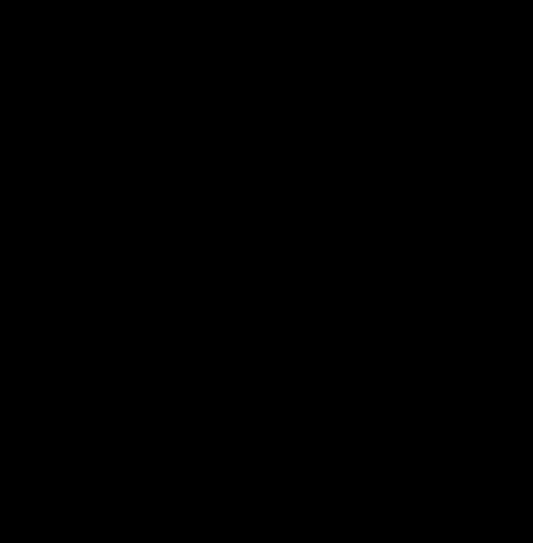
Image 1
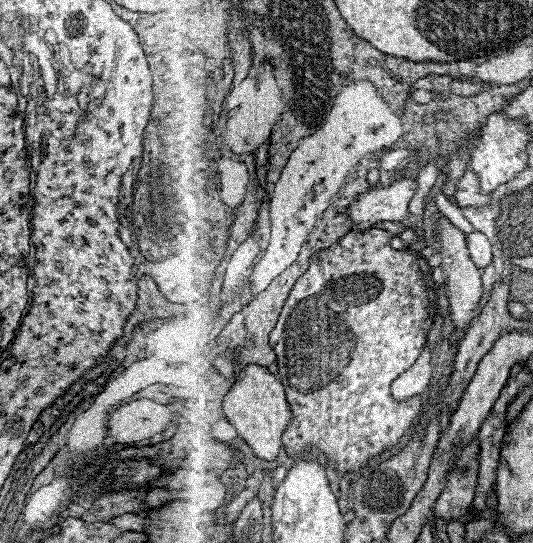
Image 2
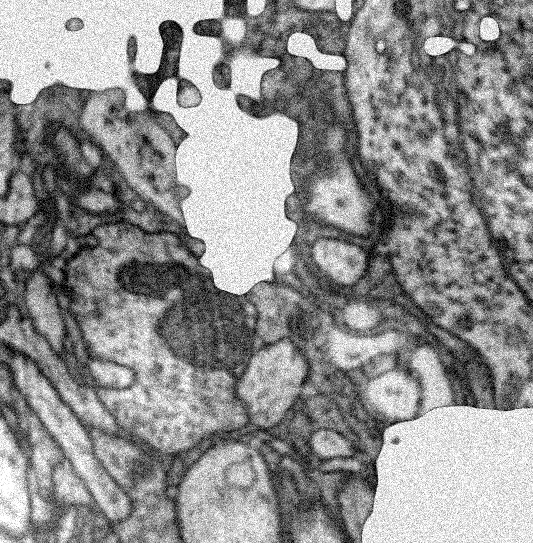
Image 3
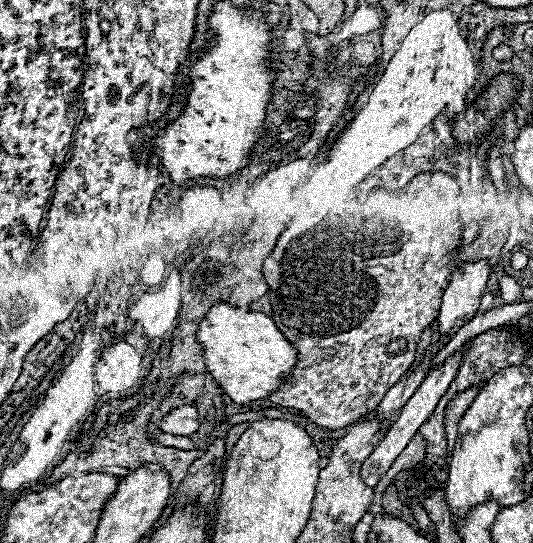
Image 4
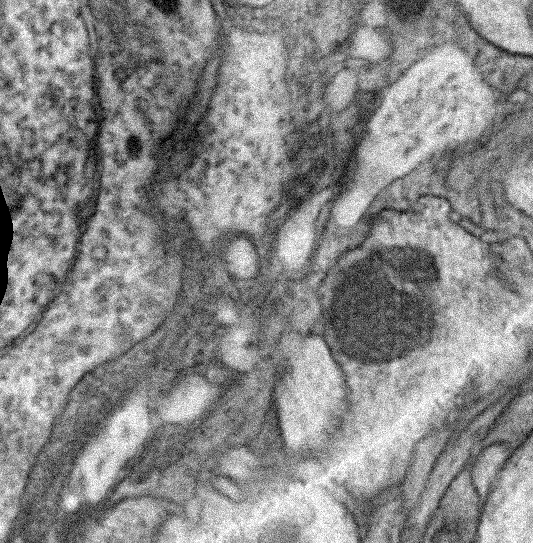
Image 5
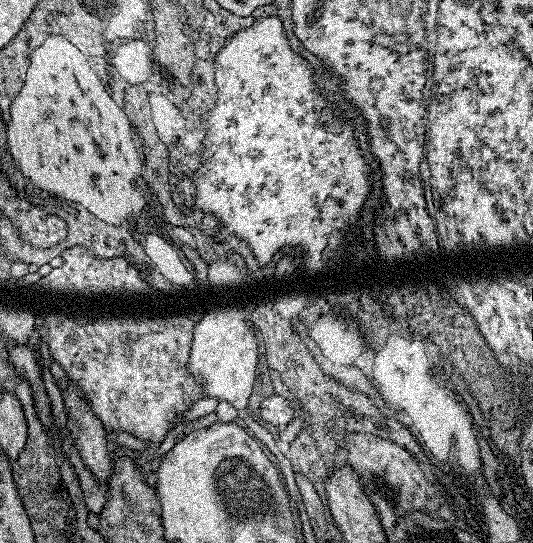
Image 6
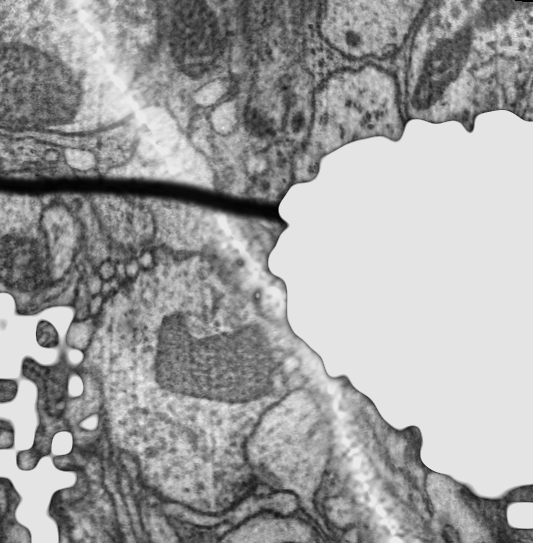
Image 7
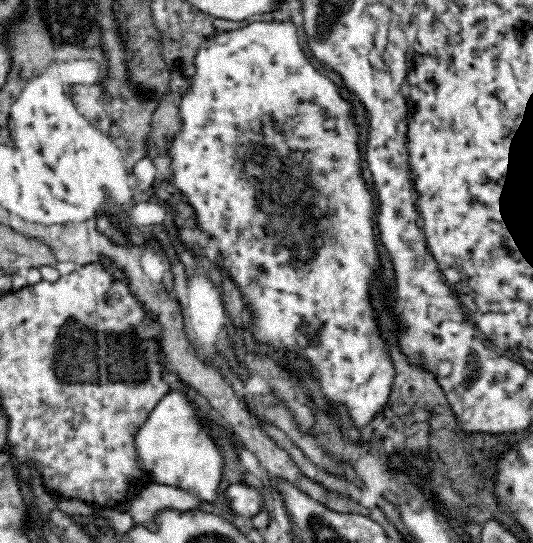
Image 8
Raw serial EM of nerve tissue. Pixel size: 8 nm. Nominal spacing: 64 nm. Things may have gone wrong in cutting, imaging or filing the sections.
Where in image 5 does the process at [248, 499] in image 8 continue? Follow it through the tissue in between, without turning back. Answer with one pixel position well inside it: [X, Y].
[239, 464]

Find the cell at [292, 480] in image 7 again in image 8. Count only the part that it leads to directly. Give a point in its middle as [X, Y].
[174, 448]

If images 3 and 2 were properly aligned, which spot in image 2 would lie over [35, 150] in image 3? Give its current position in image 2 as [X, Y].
[459, 157]

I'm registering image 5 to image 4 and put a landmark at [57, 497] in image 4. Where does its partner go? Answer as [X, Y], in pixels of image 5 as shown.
[113, 520]

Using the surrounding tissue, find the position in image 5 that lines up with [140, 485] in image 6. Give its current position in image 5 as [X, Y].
[374, 539]

